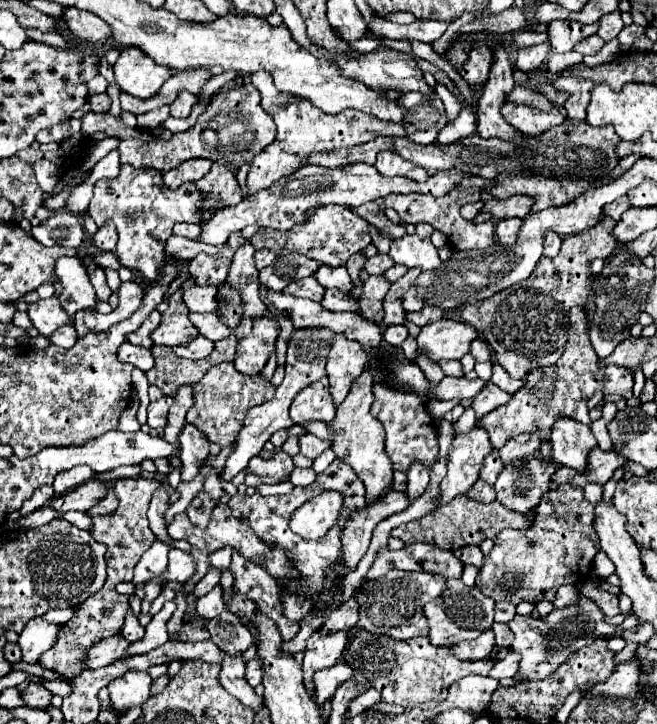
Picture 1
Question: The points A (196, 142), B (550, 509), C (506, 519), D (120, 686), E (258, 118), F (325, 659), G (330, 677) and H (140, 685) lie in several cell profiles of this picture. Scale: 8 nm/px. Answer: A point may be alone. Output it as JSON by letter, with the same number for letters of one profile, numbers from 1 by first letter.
{"A":1,"B":2,"C":3,"D":4,"E":1,"F":5,"G":6,"H":4}

